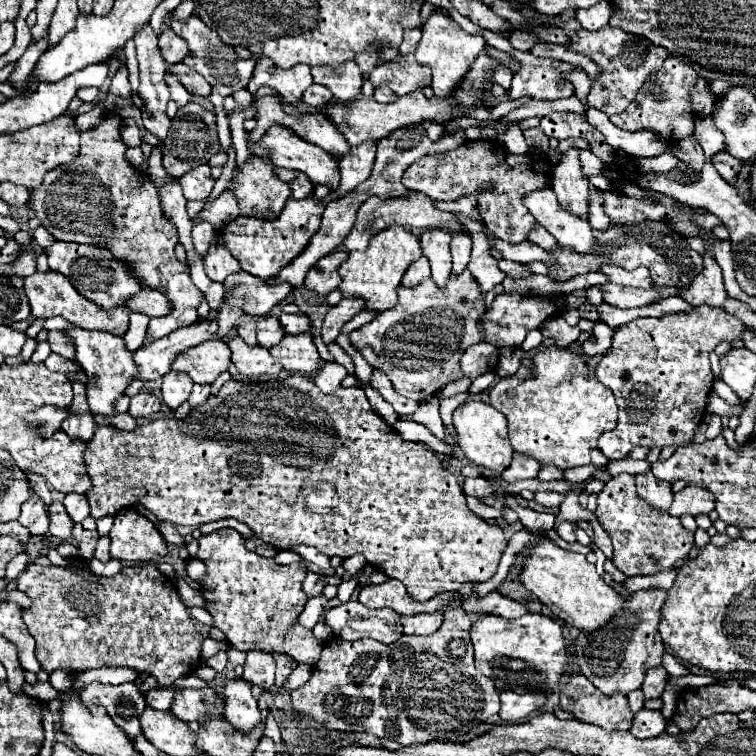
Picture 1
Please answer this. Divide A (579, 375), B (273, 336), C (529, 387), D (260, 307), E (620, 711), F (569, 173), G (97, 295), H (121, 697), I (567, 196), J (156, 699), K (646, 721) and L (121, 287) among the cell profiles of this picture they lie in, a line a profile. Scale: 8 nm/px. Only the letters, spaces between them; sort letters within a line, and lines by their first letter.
A C
B
D
E
F I
G L
H
J
K

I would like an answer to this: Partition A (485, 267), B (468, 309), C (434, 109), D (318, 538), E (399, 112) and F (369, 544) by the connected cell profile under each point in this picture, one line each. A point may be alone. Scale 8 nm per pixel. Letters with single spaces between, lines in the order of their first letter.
A
B
C E
D F

